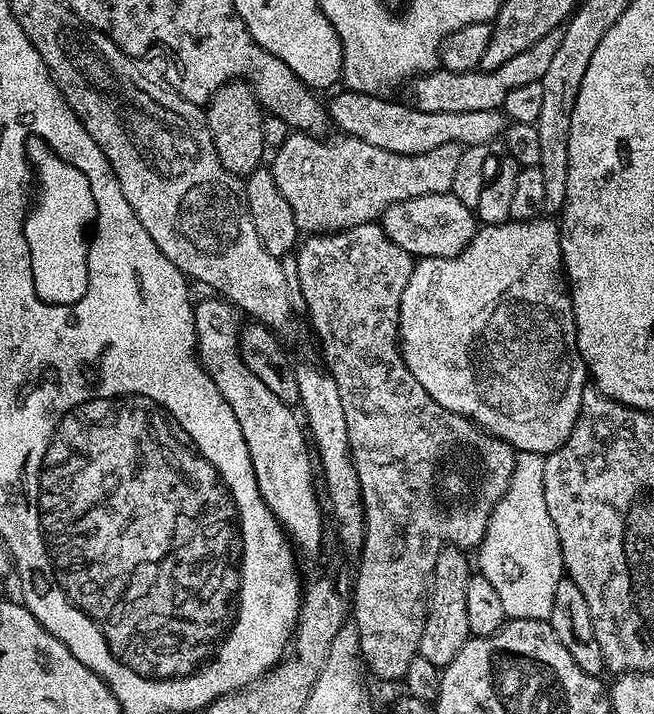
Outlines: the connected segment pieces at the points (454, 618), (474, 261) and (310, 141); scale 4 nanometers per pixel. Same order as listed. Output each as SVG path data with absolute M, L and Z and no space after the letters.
M449 546L440 551L438 562L434 566L428 617L426 626L422 630L419 655L425 656L438 666L450 663L470 638L466 622L466 586L470 569L468 569L468 560L464 556L467 555L461 549Z
M552 218L534 220L509 220L507 224L486 224L477 227L473 240L454 257L426 257L415 261L410 282L406 282L406 294L402 294L400 307L400 353L414 378L418 378L422 390L446 410L464 416L484 432L505 440L517 452L547 454L558 450L568 441L574 430L574 422L582 407L582 394L589 383L588 367L578 350L576 315L572 305L569 285L562 275L560 258L560 229Z
M289 131L286 142L271 153L270 171L282 197L290 204L294 222L301 233L341 232L344 228L373 223L394 203L404 203L423 195L451 193L458 158L462 158L463 153L464 148L454 142L426 150L426 154L394 154L390 150L378 150L378 146L370 146L356 136L336 134L331 138L321 138Z

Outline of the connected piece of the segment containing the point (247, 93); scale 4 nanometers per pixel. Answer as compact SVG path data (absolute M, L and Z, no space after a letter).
M232 80L229 84L223 84L212 97L208 99L204 121L208 123L208 129L214 142L214 150L218 150L218 158L222 166L230 174L247 178L253 171L261 167L266 149L262 142L262 122L265 113L260 103L257 102L252 87L242 80Z

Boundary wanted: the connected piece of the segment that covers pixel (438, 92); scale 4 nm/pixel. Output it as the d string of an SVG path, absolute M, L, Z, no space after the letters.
M557 30L546 34L530 50L522 50L522 54L510 58L503 66L493 72L473 70L471 72L451 72L445 68L421 74L411 81L411 103L423 112L430 114L466 114L470 110L503 109L506 97L517 86L527 86L530 82L540 82L546 69L552 63L554 53L562 43L562 31Z

